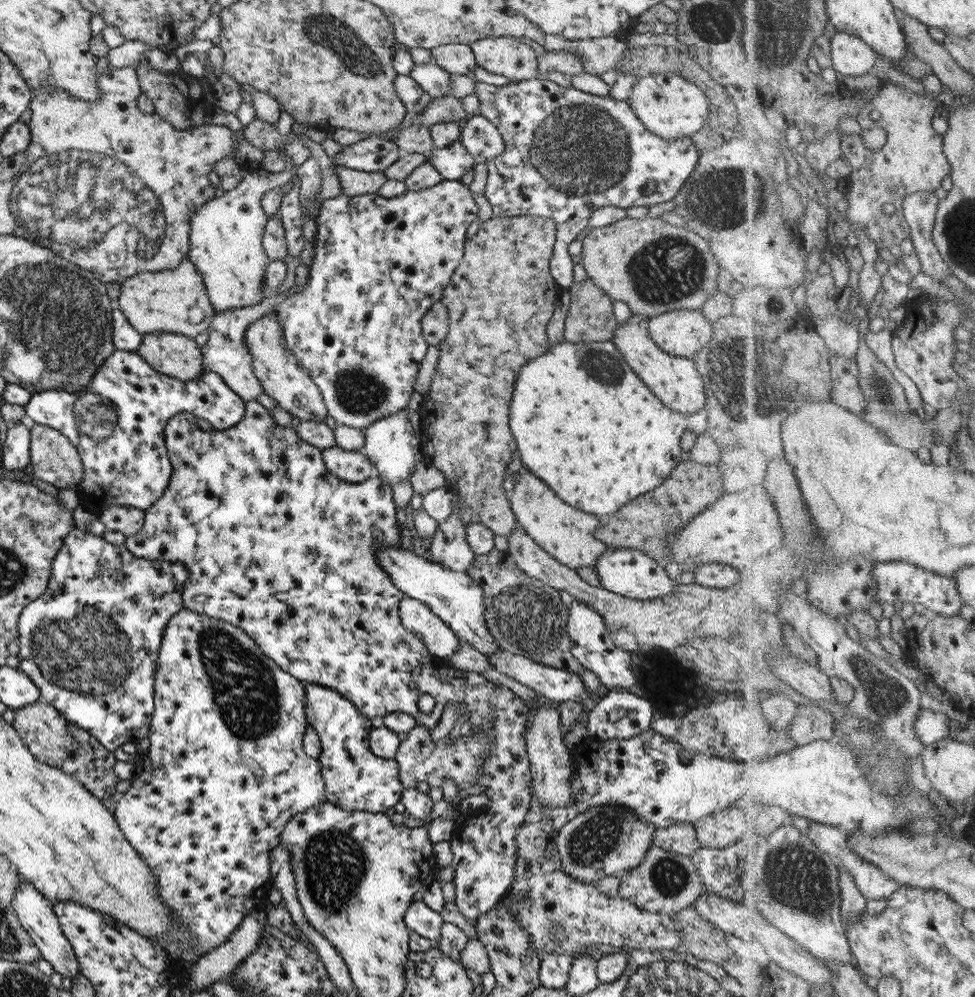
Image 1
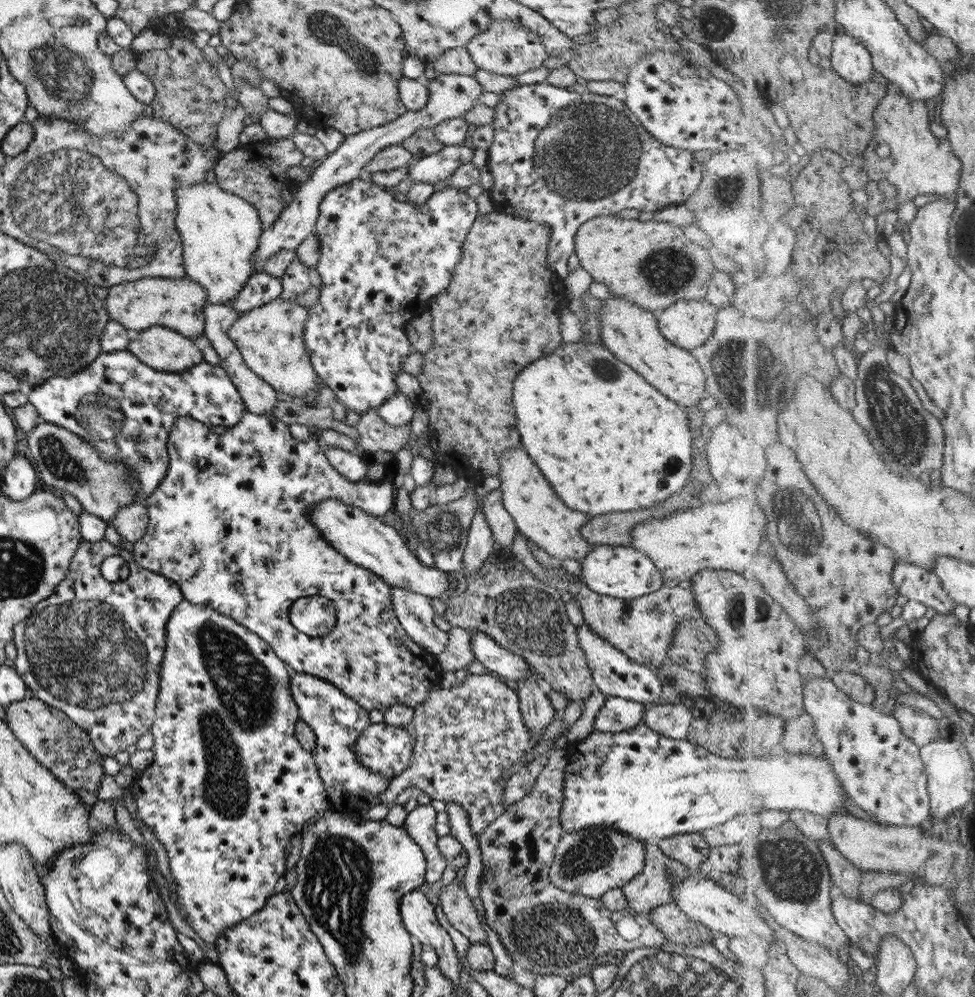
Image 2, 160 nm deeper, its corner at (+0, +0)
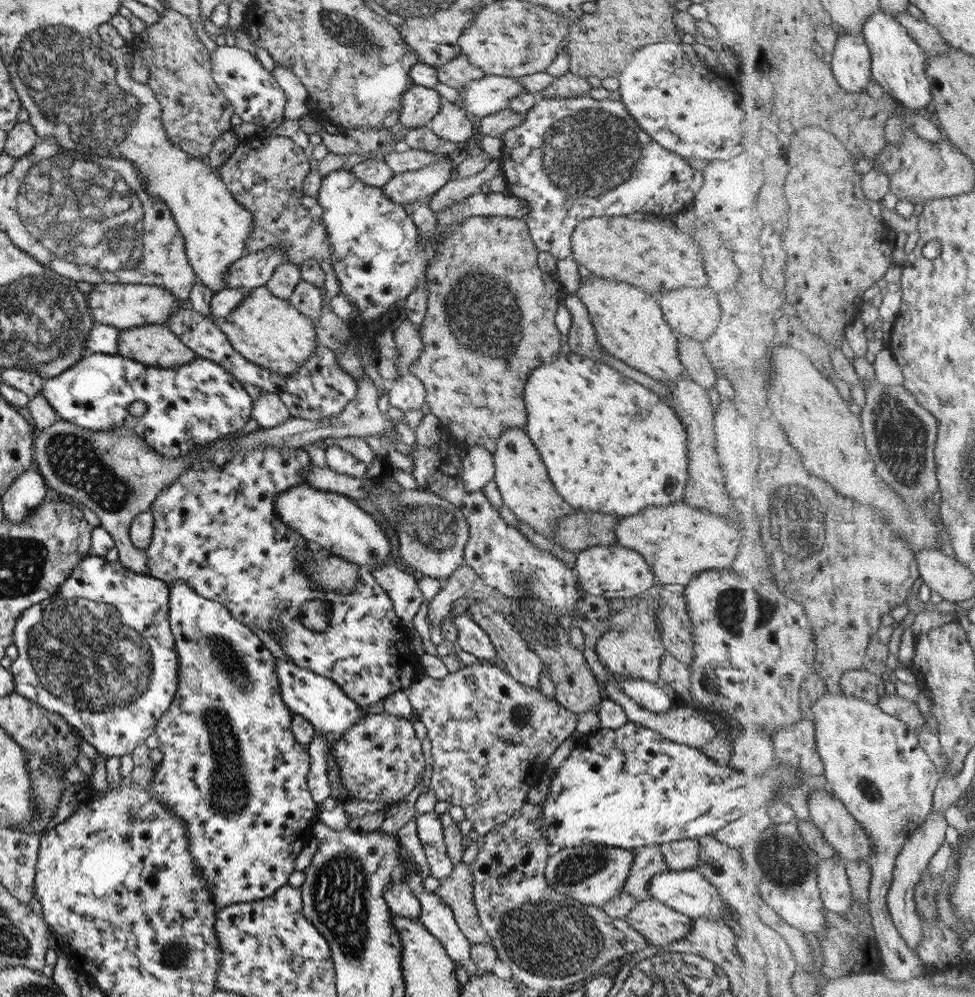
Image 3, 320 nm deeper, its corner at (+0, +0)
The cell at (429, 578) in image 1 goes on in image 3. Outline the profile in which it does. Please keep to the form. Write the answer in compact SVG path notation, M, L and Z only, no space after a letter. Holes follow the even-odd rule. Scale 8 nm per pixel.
M301 483L276 494L273 506L279 520L307 542L358 567L370 569L373 565L379 568L379 565L387 564L389 540L369 513L366 513L362 504L356 504L346 496L323 492Z

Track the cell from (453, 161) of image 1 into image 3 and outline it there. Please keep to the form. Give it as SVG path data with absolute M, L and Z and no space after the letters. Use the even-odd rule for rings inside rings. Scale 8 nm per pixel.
M438 156L435 163L419 170L407 170L393 176L380 186L380 191L399 205L426 203L433 194L447 184L451 172L449 156Z

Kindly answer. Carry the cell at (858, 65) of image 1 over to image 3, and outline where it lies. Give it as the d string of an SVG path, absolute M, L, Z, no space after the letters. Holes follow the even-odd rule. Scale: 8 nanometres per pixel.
M839 32L831 69L836 81L845 91L861 92L873 79L872 51L863 34Z

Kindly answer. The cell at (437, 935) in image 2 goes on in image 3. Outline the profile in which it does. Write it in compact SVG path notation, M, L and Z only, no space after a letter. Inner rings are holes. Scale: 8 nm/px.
M389 883L387 888L384 888L382 899L394 915L420 923L419 901L405 883Z

